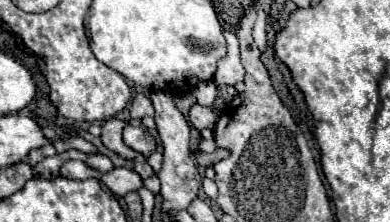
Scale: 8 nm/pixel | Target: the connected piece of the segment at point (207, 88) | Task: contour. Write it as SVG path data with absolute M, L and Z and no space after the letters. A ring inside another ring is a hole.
M201 82L193 88L193 94L201 106L213 106L215 102L215 84L213 82Z

